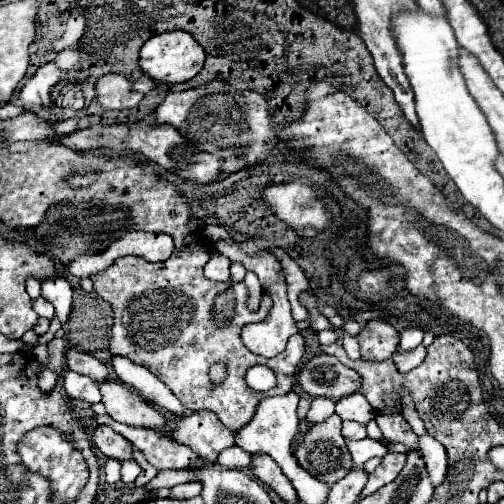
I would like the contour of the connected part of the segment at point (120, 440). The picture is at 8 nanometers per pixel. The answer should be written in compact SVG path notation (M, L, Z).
M107 425L97 427L91 441L109 459L117 459L117 461L131 461L133 459L133 445Z

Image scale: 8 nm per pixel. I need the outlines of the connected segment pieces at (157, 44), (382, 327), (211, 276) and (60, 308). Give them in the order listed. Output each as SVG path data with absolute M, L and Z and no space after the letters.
M167 31L167 33L155 35L141 47L141 53L139 53L139 67L143 75L151 77L153 81L169 83L169 85L185 83L193 79L201 71L203 61L205 61L205 51L187 31Z
M369 321L357 339L361 347L361 359L365 361L391 359L399 345L399 333L385 321Z
M215 255L205 265L205 277L209 281L229 281L229 265L231 261L225 255Z
M53 277L43 281L41 295L55 307L55 317L65 323L71 313L71 301L73 301L73 289L63 277Z

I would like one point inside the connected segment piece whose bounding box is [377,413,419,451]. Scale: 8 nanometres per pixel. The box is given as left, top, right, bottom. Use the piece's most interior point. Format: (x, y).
(395, 429)

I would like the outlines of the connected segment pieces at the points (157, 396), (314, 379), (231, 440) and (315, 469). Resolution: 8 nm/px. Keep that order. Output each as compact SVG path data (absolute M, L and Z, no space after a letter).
M113 357L113 369L121 383L133 387L147 403L157 405L178 416L185 412L181 401L171 392L161 379L157 379L149 369L143 365L135 365L125 357Z
M315 355L299 371L299 385L311 397L329 397L333 401L353 395L361 389L361 377L357 371L345 367L337 357Z
M195 411L195 413L189 413L189 415L181 417L179 423L175 425L175 429L173 429L169 435L171 435L173 439L181 441L183 445L187 445L189 449L193 449L193 451L195 451L203 461L207 461L207 463L215 463L215 461L217 461L217 455L219 455L223 449L235 445L235 435L233 435L233 433L219 421L219 417L213 415L211 411Z
M335 413L323 423L313 425L303 441L297 443L295 457L319 481L333 485L353 469L351 453L341 437L341 417Z

